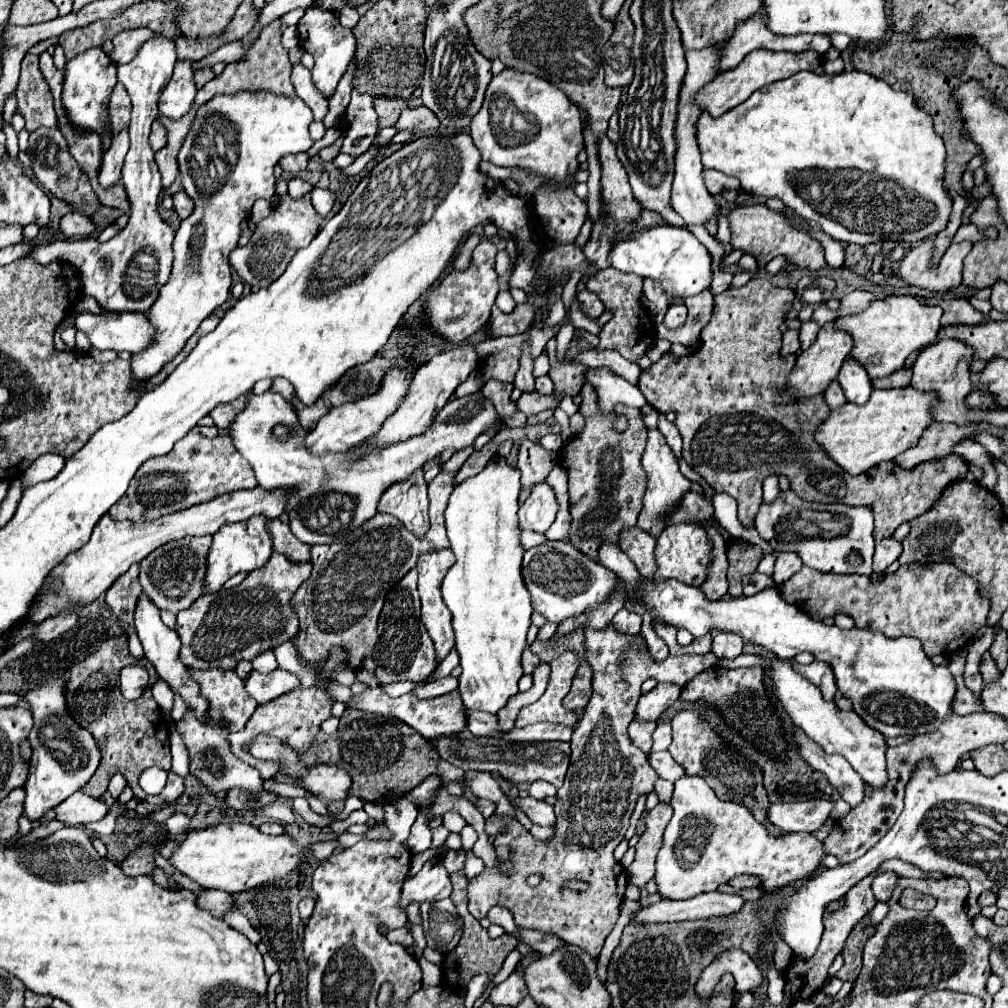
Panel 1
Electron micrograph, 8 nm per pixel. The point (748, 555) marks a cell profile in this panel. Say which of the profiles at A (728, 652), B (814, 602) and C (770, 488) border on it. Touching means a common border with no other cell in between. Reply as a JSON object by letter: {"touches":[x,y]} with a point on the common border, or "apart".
{"A":"apart","B":"apart","C":"apart"}

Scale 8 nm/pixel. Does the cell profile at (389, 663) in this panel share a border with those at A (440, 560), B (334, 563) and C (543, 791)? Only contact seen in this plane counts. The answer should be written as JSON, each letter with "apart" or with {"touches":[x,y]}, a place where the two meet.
{"A":{"touches":[420,616]},"B":{"touches":[382,607]},"C":"apart"}

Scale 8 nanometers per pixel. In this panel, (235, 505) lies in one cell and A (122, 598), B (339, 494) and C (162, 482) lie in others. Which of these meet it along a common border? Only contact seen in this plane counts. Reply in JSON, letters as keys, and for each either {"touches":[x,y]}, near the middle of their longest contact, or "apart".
{"A":{"touches":[122,574]},"B":{"touches":[283,487]},"C":{"touches":[181,509]}}

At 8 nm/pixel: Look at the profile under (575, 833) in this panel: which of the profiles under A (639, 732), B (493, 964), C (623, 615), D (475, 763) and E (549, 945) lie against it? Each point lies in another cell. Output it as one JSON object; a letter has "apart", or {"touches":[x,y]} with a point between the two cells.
{"A":{"touches":[632,742]},"B":{"touches":[468,903]},"C":{"touches":[623,632]},"D":{"touches":[568,765]},"E":{"touches":[545,933]}}

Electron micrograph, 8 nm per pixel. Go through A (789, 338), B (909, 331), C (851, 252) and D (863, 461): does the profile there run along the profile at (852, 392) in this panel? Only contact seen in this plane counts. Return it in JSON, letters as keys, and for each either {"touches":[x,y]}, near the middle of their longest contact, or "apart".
{"A":"apart","B":{"touches":[862,366]},"C":"apart","D":{"touches":[861,404]}}

